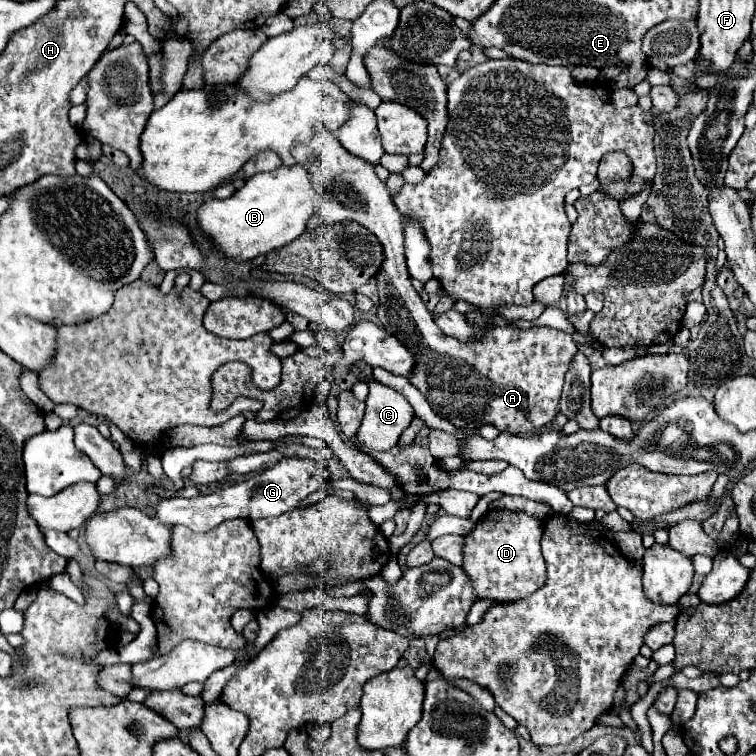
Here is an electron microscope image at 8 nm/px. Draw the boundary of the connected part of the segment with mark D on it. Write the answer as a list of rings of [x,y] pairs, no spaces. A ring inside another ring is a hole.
[[[489,509],[477,525],[463,537],[463,563],[467,577],[475,589],[477,599],[491,599],[509,603],[525,599],[547,581],[545,561],[541,555],[539,539],[543,523],[525,511]]]

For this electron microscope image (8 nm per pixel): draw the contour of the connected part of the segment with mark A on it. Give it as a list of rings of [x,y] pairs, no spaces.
[[[319,125],[309,145],[295,145],[295,149],[291,149],[291,155],[295,157],[297,165],[303,165],[307,171],[311,171],[311,179],[315,181],[315,185],[321,185],[317,209],[325,225],[333,225],[343,219],[353,219],[361,223],[365,229],[369,229],[371,233],[375,233],[375,237],[381,241],[385,259],[383,259],[383,265],[379,267],[379,275],[375,275],[377,291],[381,299],[377,307],[377,319],[389,333],[401,339],[413,353],[417,363],[415,363],[415,373],[411,377],[411,383],[425,395],[431,409],[439,417],[451,421],[455,427],[463,431],[475,431],[483,425],[495,425],[499,431],[527,435],[545,427],[559,413],[563,375],[571,363],[571,357],[577,353],[577,345],[573,343],[571,335],[551,327],[535,327],[535,325],[529,329],[493,327],[487,331],[487,337],[483,337],[483,341],[473,341],[473,345],[465,345],[461,341],[455,341],[455,337],[447,337],[445,333],[439,333],[439,327],[435,325],[423,299],[411,285],[411,277],[405,263],[405,219],[399,215],[397,207],[393,205],[391,193],[385,181],[377,177],[375,167],[347,153],[343,145],[339,145],[337,137],[333,133],[327,133],[323,125]]]

